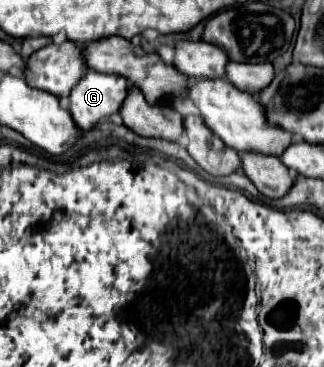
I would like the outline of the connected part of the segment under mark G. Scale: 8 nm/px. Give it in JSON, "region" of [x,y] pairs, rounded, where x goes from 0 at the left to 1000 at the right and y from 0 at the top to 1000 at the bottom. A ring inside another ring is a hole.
{"region":[[[262,191],[250,218],[225,234],[213,256],[213,305],[244,354],[281,354],[324,316],[343,316],[367,300],[373,278],[392,262],[392,218],[367,202],[312,202],[293,191]]]}

